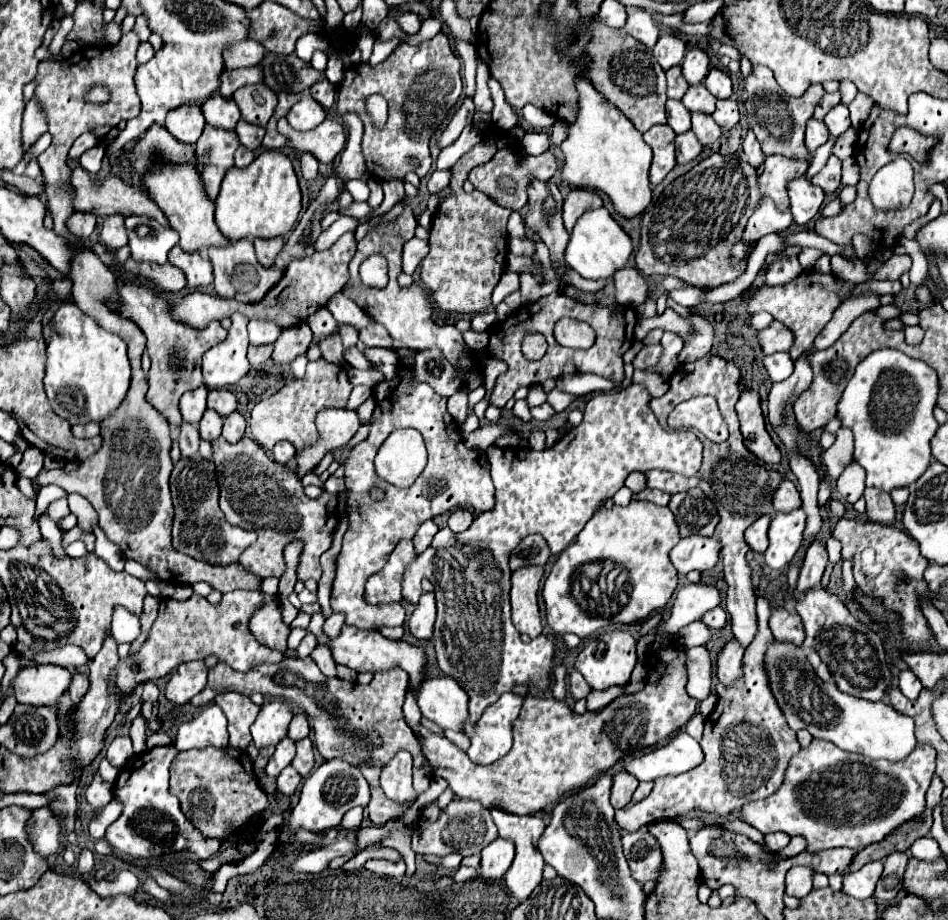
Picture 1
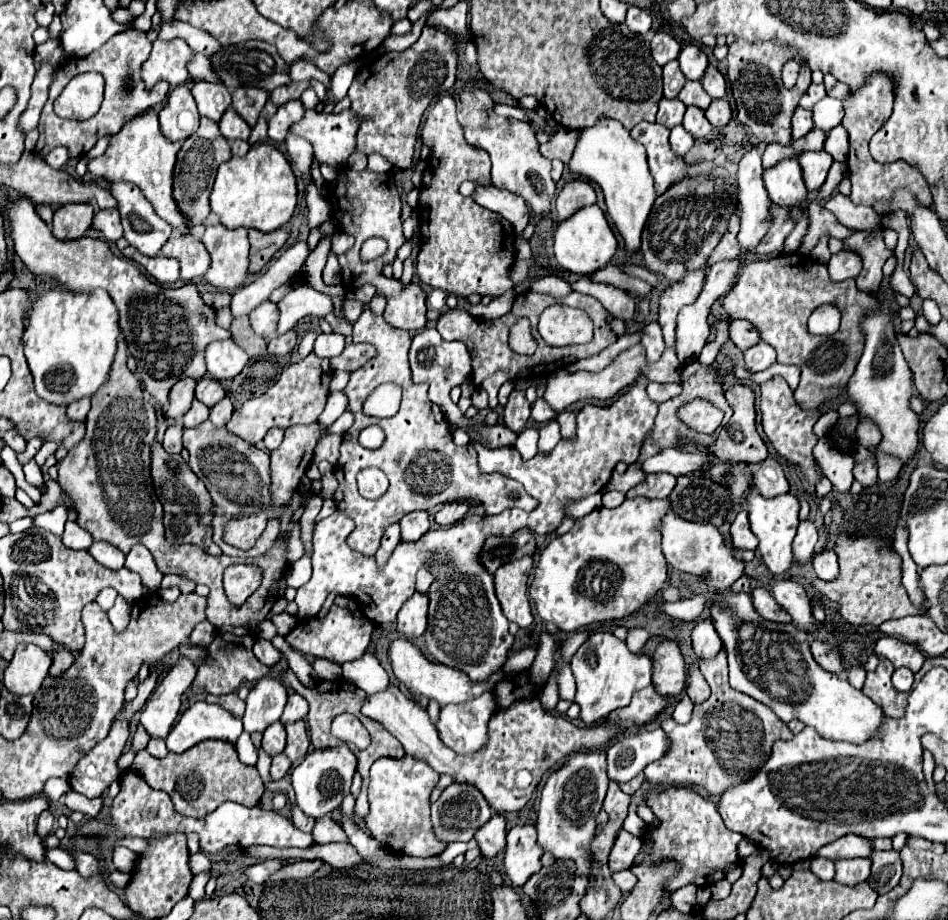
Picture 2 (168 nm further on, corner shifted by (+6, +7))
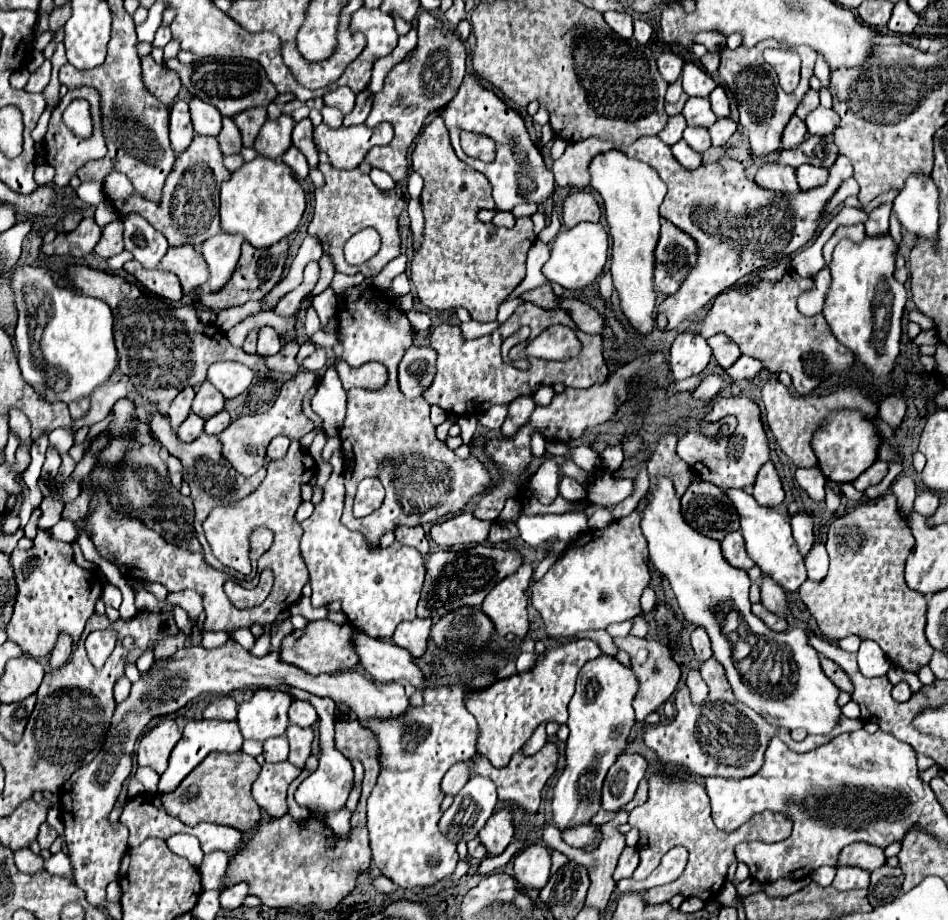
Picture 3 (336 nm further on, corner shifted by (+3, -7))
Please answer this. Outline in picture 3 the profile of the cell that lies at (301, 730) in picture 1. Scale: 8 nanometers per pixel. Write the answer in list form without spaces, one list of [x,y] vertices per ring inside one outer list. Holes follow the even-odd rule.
[[[293,700],[291,708],[289,708],[289,720],[301,728],[309,728],[315,724],[317,720],[317,712],[315,708],[305,702],[305,700]]]

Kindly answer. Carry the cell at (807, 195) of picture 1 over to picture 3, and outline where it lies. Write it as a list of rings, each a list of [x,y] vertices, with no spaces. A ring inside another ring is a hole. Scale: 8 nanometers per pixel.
[[[769,164],[759,168],[755,182],[771,192],[779,192],[779,194],[797,194],[799,186],[797,186],[797,174],[793,168],[789,166],[779,166],[779,164]]]

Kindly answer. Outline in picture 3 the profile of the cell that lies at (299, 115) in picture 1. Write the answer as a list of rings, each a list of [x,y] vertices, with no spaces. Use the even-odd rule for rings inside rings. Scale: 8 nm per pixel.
[[[281,114],[277,120],[267,120],[255,140],[255,150],[267,158],[281,158],[291,146],[291,132],[295,120],[289,114]]]

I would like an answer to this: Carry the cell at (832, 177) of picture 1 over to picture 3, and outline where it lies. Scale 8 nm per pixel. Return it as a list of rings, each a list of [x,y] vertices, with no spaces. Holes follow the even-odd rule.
[[[817,166],[797,168],[797,180],[799,180],[801,190],[823,186],[827,182],[827,178],[829,178],[829,170],[825,170],[825,168],[817,168]]]

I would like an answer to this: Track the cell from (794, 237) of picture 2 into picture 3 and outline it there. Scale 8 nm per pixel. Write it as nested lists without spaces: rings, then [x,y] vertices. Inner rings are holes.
[[[849,178],[849,180],[845,180],[839,188],[837,188],[837,192],[833,194],[833,198],[827,202],[827,206],[825,206],[823,217],[825,217],[831,210],[835,210],[839,204],[843,204],[843,200],[847,198],[847,196],[857,196],[859,194],[859,184],[855,182],[855,178]]]

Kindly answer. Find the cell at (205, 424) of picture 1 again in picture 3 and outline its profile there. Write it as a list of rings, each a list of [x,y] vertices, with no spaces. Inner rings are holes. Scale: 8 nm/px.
[[[189,414],[189,418],[179,426],[177,434],[179,434],[179,438],[181,438],[183,442],[193,442],[193,440],[203,432],[203,424],[205,424],[205,420],[203,420],[201,416]]]

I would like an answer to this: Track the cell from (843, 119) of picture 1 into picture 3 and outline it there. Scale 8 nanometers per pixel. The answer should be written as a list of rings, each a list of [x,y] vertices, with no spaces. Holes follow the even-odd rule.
[[[823,106],[815,108],[807,116],[807,120],[805,120],[809,134],[815,134],[815,136],[829,136],[829,134],[833,134],[835,128],[839,126],[839,122],[841,122],[839,114],[835,110],[831,110],[831,108],[823,108]]]

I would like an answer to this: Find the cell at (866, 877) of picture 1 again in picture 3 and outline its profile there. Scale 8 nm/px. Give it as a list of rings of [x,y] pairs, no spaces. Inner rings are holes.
[[[839,866],[837,876],[833,880],[835,890],[853,890],[853,888],[869,888],[869,872],[863,868],[851,868],[851,866]]]

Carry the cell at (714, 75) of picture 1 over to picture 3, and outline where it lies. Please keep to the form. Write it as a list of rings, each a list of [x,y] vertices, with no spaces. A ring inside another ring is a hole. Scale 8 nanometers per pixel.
[[[717,86],[709,94],[709,100],[711,100],[711,108],[713,108],[717,118],[727,118],[729,116],[729,100],[727,100],[727,94],[725,94],[723,86]]]

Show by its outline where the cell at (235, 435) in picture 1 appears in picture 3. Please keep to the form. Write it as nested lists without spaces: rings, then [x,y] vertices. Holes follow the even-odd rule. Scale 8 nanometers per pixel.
[[[223,410],[205,422],[205,434],[221,434],[229,424],[231,424],[231,418],[227,410]]]

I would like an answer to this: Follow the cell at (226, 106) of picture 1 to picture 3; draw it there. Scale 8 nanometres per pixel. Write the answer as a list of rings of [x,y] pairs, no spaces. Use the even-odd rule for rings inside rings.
[[[193,98],[189,102],[191,108],[191,120],[193,120],[193,128],[197,134],[205,134],[205,136],[219,136],[221,132],[221,112],[217,108],[213,108],[211,104]]]

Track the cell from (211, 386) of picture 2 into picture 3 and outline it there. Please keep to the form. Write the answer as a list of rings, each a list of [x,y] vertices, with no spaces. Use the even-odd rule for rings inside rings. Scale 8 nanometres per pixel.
[[[205,382],[197,388],[195,400],[193,400],[193,412],[197,416],[201,416],[203,420],[209,420],[211,416],[215,416],[223,410],[223,404],[225,404],[223,394],[217,388],[213,388],[213,384]]]

